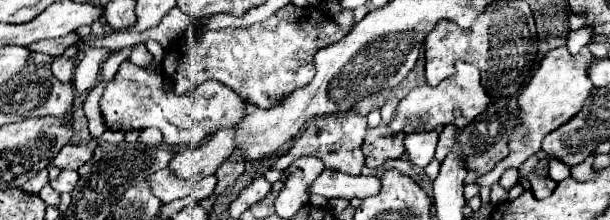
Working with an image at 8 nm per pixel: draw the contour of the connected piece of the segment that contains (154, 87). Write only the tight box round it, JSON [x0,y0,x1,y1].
[99,60,249,146]

